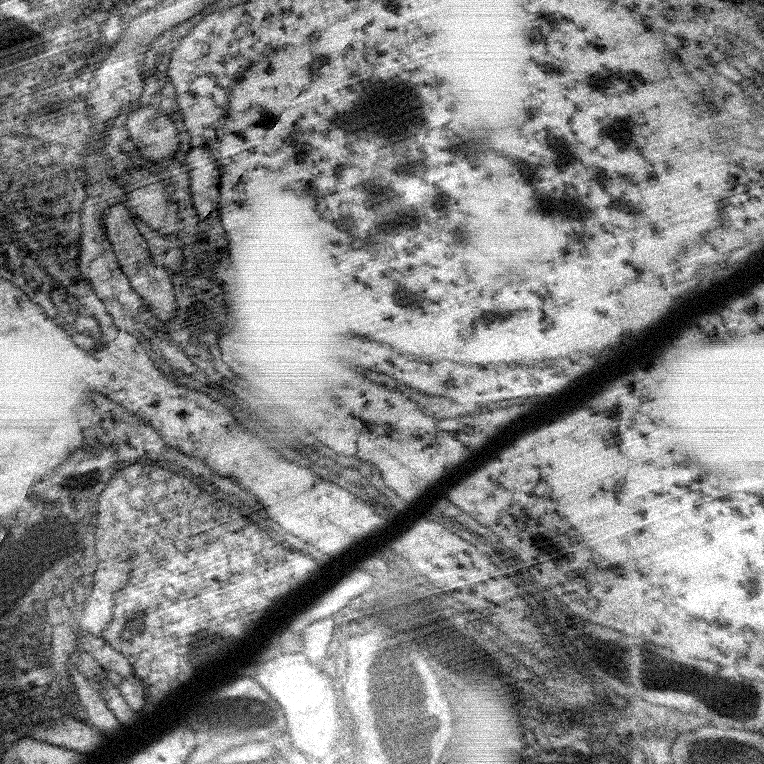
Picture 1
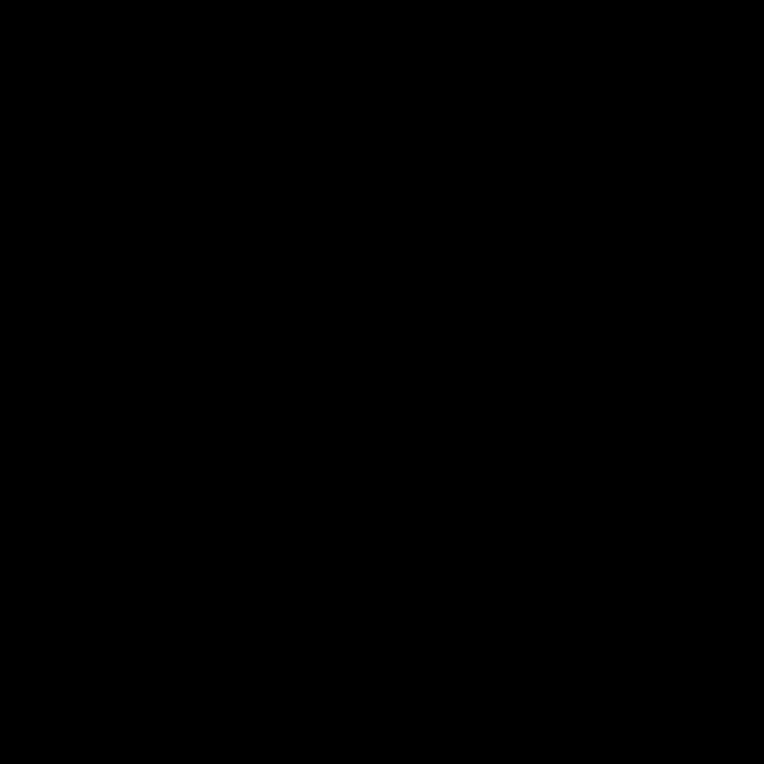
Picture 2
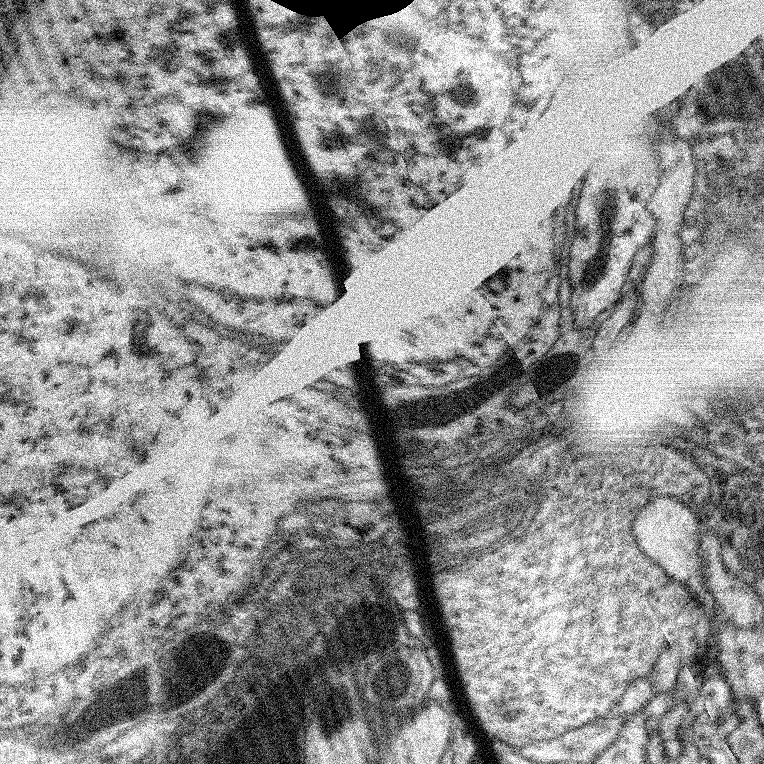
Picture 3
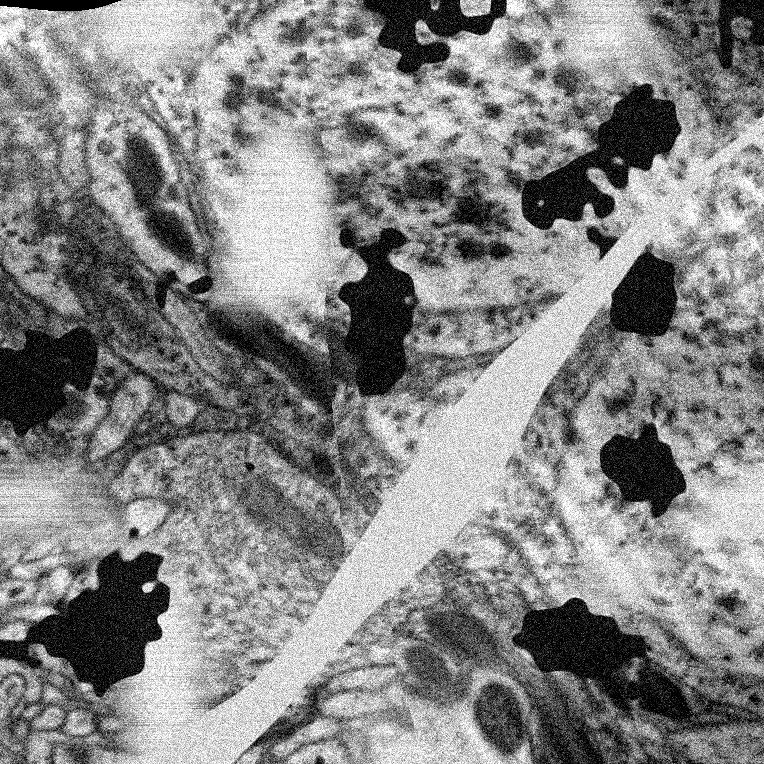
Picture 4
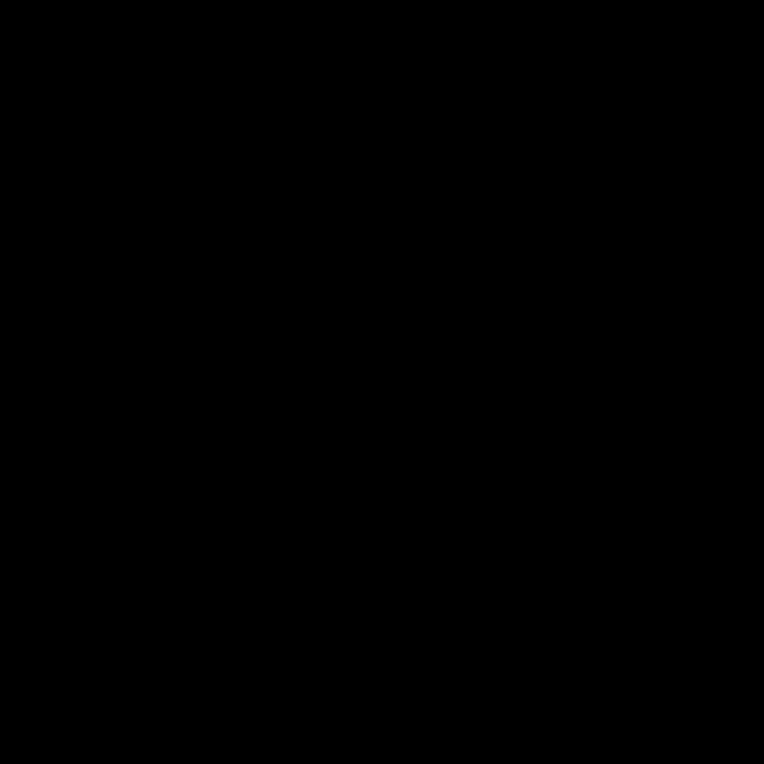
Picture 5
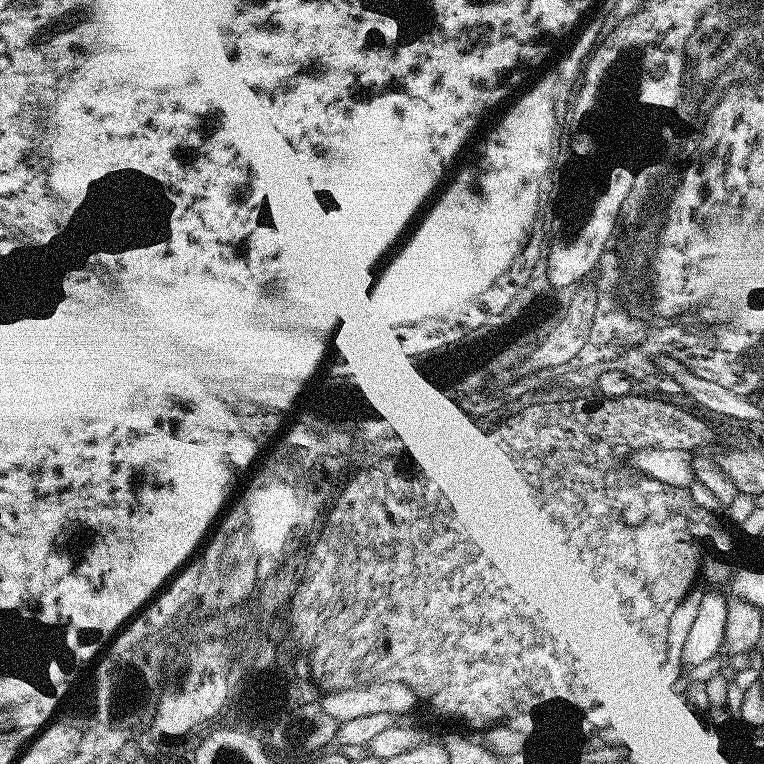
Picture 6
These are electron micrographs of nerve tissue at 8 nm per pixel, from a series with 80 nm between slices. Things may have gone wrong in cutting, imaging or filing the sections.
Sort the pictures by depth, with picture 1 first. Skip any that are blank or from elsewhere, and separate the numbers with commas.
1, 3, 4, 6

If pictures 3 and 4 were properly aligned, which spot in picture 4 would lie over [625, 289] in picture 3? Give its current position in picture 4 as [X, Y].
[128, 256]

